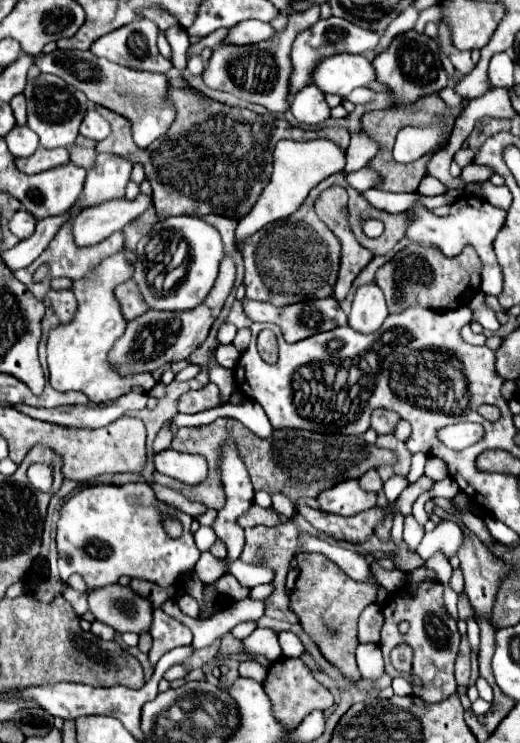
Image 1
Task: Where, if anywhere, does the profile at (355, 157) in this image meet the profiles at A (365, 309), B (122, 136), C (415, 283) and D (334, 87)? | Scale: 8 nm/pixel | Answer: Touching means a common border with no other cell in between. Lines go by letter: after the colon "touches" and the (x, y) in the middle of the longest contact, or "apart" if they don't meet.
A: apart
B: touches (349, 142)
C: apart
D: apart

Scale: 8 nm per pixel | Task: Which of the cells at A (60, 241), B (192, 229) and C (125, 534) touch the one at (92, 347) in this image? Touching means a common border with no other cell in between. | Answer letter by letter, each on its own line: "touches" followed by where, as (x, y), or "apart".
A: touches (97, 265)
B: touches (135, 265)
C: apart

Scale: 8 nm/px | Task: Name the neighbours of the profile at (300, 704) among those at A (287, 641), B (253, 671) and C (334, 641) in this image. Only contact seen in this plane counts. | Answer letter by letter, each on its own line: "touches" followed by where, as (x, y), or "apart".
A: touches (292, 657)
B: touches (266, 674)
C: apart

